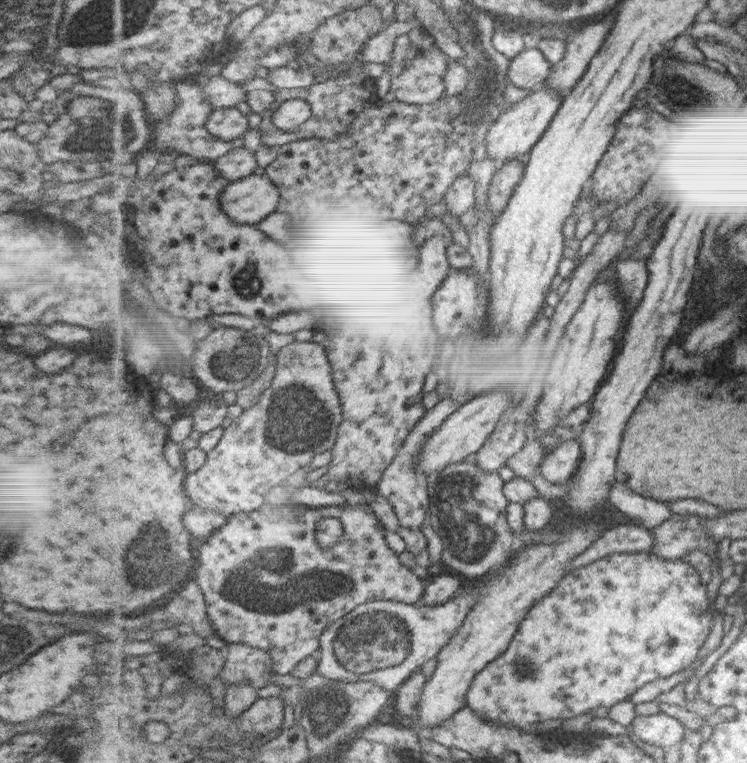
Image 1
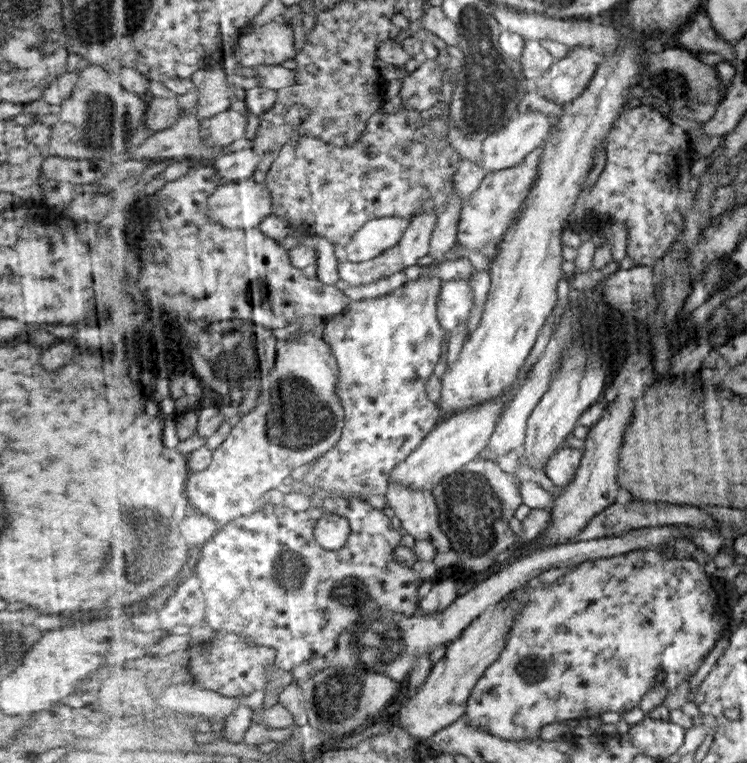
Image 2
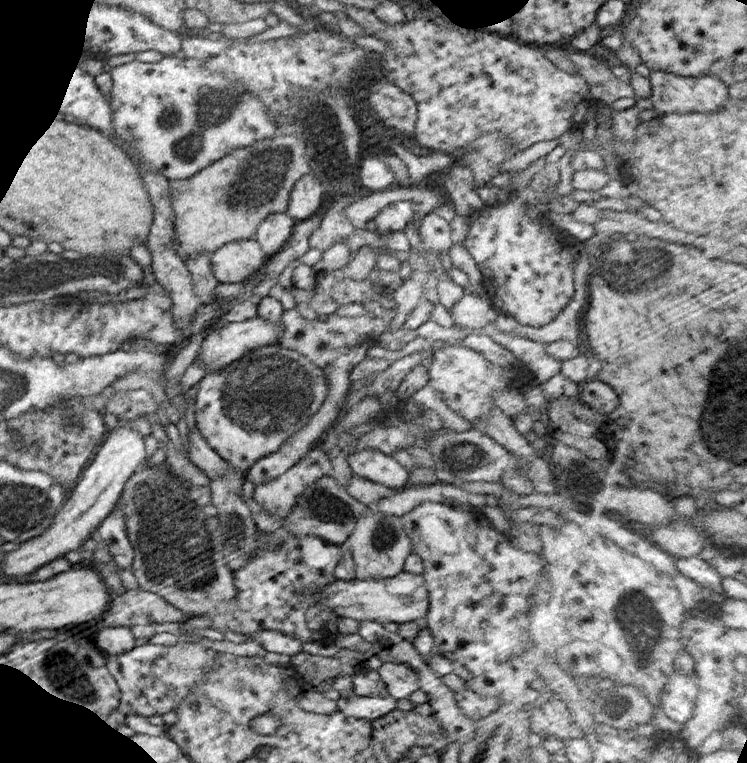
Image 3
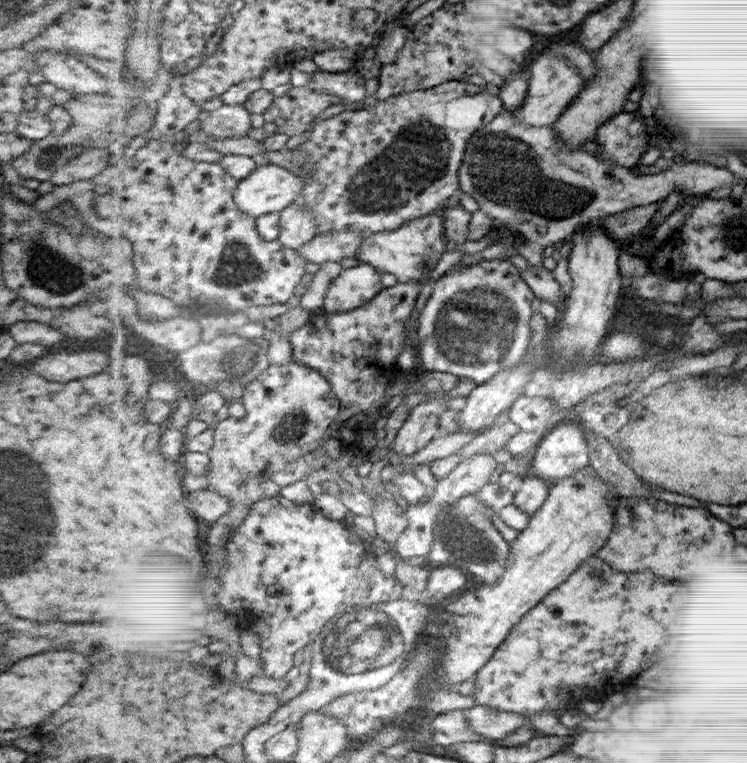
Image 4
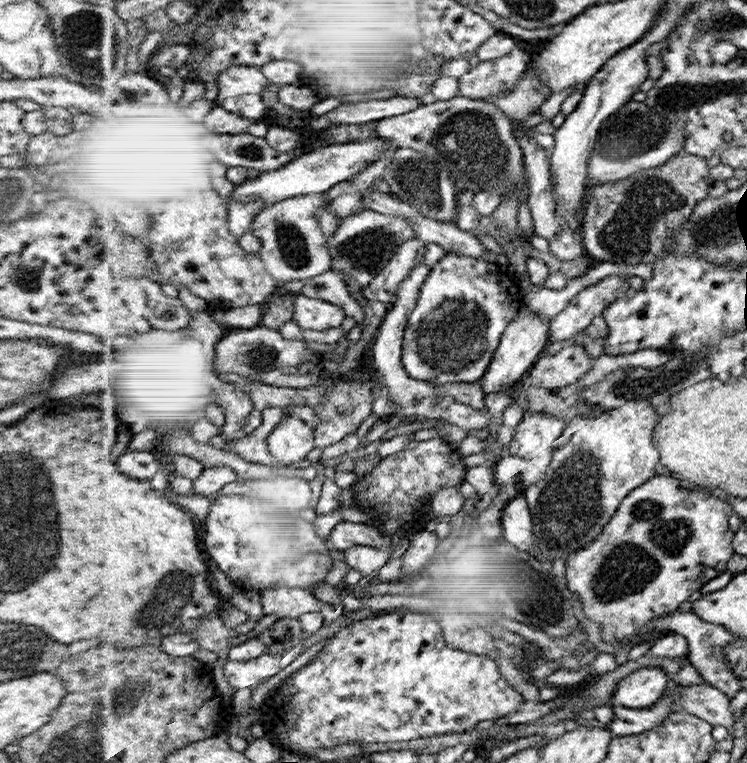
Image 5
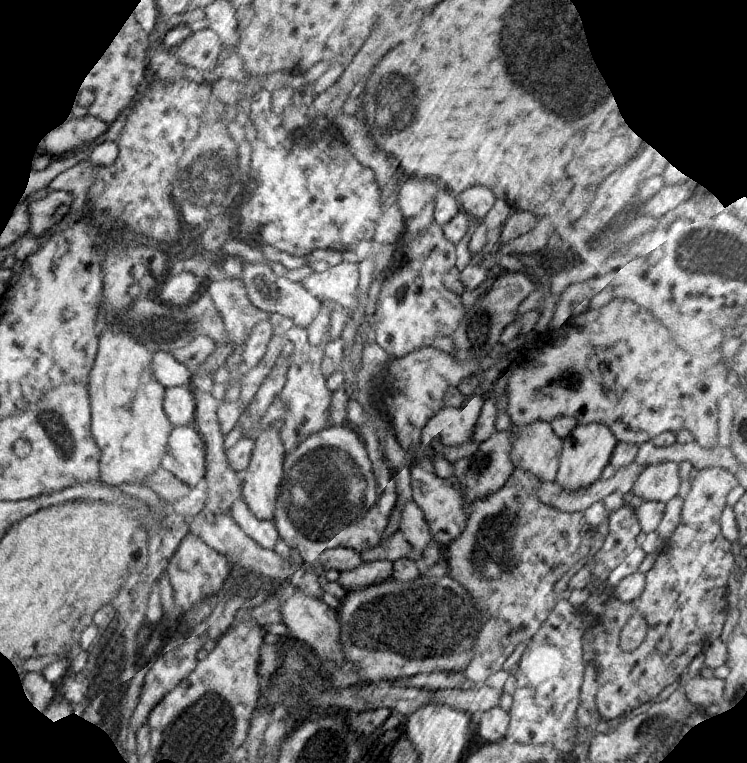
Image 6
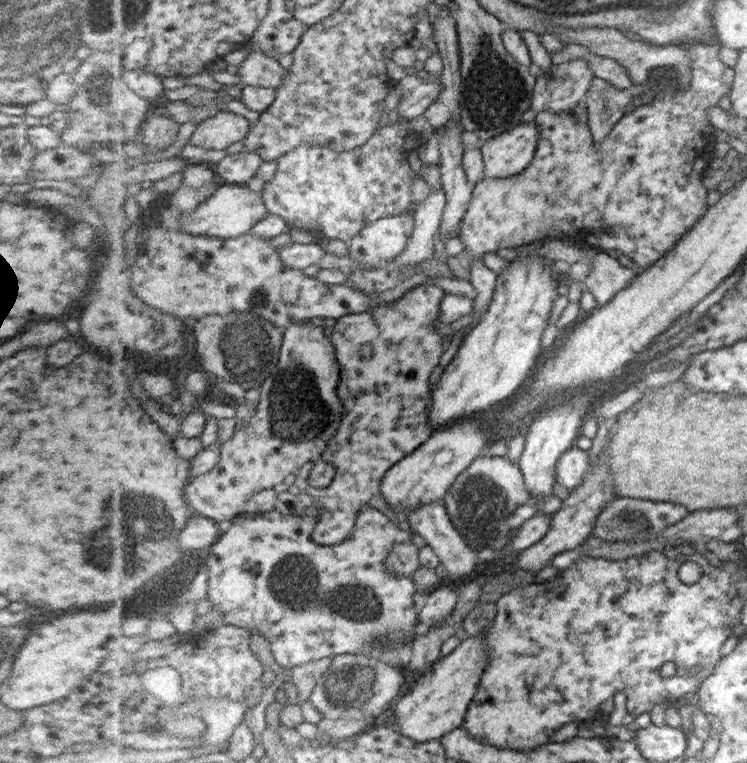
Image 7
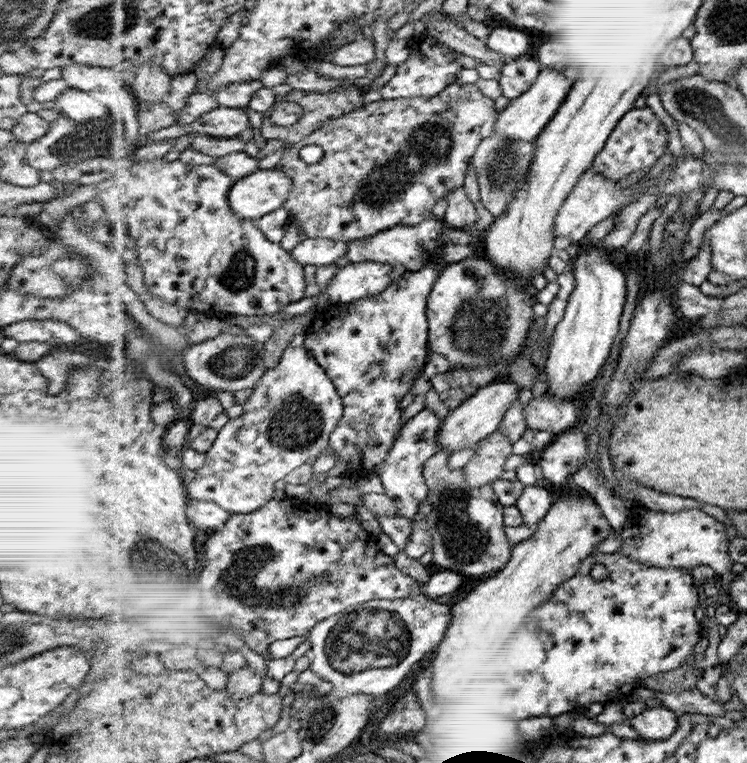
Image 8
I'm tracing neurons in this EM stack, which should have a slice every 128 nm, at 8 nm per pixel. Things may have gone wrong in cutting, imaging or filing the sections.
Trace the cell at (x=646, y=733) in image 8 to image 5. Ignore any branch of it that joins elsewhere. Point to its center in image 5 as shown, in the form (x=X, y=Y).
(x=644, y=689)

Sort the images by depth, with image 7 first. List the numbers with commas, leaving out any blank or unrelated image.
7, 2, 1, 8, 4, 6, 3, 5

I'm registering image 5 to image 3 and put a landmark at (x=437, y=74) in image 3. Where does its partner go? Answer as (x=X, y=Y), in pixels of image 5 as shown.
(x=445, y=684)

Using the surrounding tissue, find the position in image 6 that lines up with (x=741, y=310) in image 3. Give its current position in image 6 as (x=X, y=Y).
(x=467, y=28)

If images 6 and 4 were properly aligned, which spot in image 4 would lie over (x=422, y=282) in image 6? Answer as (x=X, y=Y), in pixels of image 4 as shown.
(x=261, y=426)

